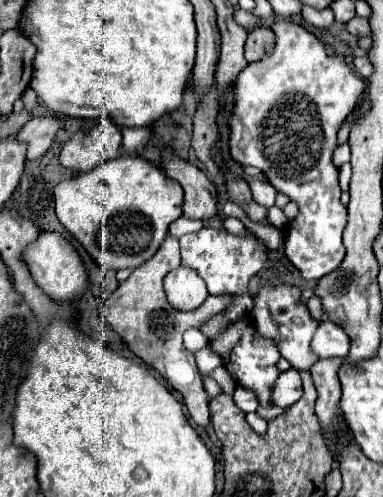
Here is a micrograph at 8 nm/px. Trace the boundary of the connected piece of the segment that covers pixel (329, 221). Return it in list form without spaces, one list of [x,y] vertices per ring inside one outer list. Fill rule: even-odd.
[[[277,18],[271,26],[275,32],[275,50],[257,64],[251,62],[235,80],[235,114],[231,124],[231,156],[241,166],[261,168],[277,192],[289,196],[299,206],[299,216],[287,224],[285,256],[301,270],[305,280],[321,280],[339,268],[345,258],[343,230],[347,226],[347,208],[339,202],[339,170],[333,164],[337,132],[343,120],[357,108],[367,90],[367,82],[357,76],[345,54],[327,54],[323,42],[287,18]]]

